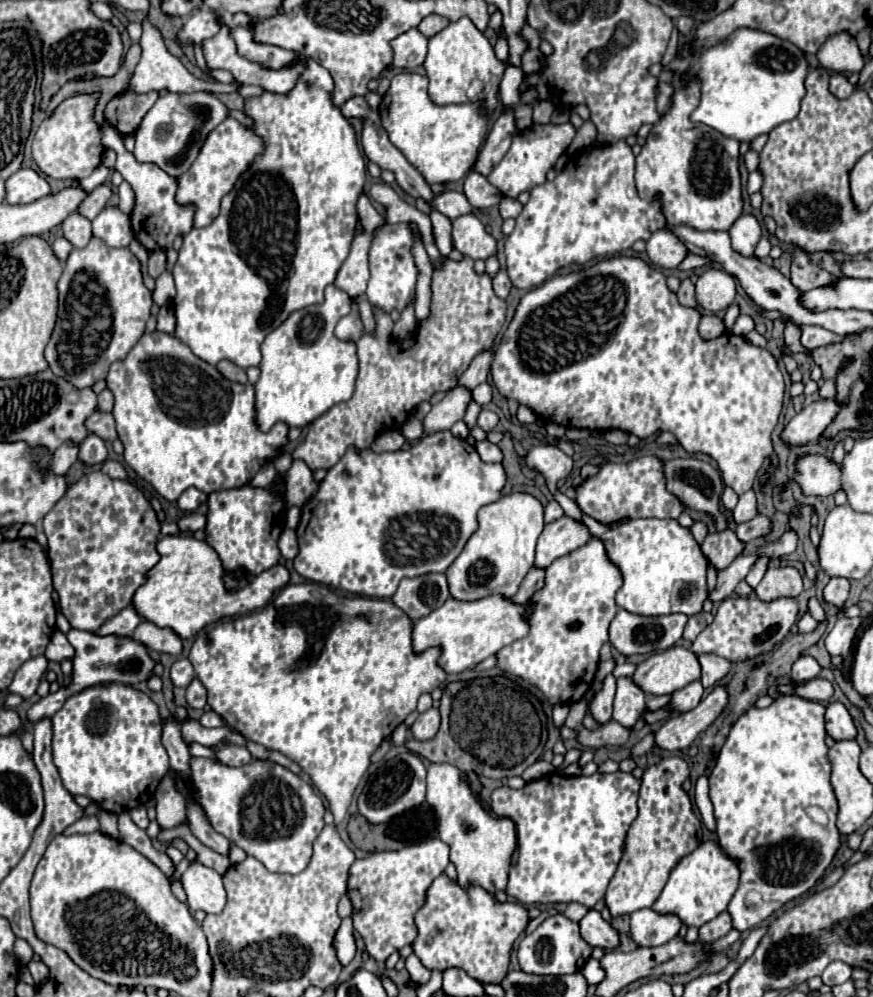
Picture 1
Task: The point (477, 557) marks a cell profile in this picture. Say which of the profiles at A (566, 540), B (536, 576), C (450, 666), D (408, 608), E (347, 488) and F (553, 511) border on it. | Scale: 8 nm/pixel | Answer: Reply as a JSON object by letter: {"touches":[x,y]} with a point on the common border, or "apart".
{"A":{"touches":[535,545]},"B":{"touches":[520,583]},"C":{"touches":[479,598]},"D":{"touches":[447,584]},"E":{"touches":[475,530]},"F":{"touches":[543,516]}}

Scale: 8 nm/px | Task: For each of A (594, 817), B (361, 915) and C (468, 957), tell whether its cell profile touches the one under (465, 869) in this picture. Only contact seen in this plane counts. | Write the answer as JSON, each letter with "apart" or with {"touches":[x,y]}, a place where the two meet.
{"A":{"touches":[514,828]},"B":{"touches":[445,843]},"C":{"touches":[475,884]}}

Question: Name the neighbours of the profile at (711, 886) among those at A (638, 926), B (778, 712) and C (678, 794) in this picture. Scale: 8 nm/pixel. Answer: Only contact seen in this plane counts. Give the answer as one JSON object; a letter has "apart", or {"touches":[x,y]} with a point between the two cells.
{"A":{"touches":[666,915]},"B":{"touches":[736,866]},"C":{"touches":[670,873]}}

